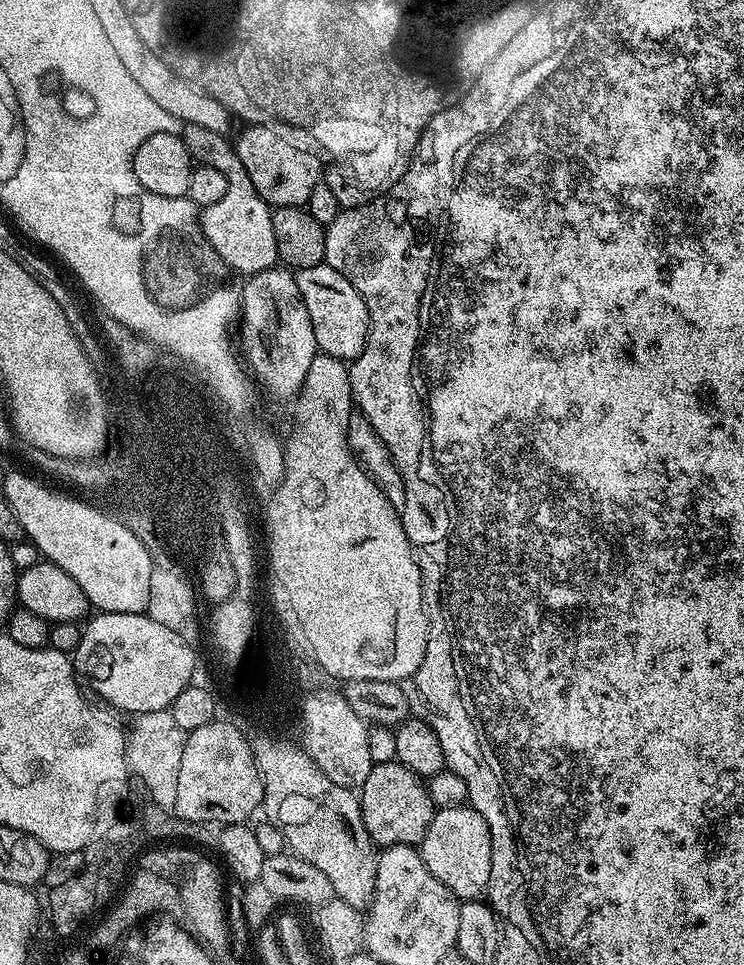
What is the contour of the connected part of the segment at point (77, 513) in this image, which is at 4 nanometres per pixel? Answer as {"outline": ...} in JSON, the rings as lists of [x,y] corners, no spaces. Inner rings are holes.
{"outline":[[[8,472],[4,476],[2,494],[10,502],[10,510],[18,514],[25,537],[49,564],[58,566],[82,586],[89,605],[100,612],[147,613],[150,602],[150,570],[154,566],[152,552],[144,546],[112,514],[77,498],[63,496],[43,488],[24,472]]]}

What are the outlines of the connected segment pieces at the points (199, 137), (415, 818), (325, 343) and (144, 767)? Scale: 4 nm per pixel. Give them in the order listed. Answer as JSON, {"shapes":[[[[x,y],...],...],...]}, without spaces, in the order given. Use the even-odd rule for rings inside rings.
{"shapes":[[[[193,124],[183,125],[182,139],[193,161],[214,166],[214,170],[219,170],[226,177],[226,198],[200,212],[200,225],[210,246],[218,250],[233,272],[245,277],[273,267],[278,260],[272,225],[273,209],[260,197],[258,190],[254,190],[254,182],[250,182],[250,174],[246,174],[233,141],[228,136],[214,134],[214,130]]],[[[399,760],[373,764],[366,782],[358,789],[358,799],[362,822],[373,844],[380,848],[389,848],[395,844],[418,846],[424,840],[434,811],[428,785]]],[[[329,264],[299,269],[295,273],[298,282],[298,294],[310,314],[310,326],[314,326],[316,347],[325,356],[333,356],[345,362],[357,360],[368,341],[368,307],[366,302],[354,290],[338,270]]],[[[171,711],[138,712],[131,717],[132,725],[126,728],[124,757],[129,773],[141,780],[142,788],[149,792],[149,801],[160,808],[175,809],[173,785],[178,780],[178,766],[182,766],[182,750],[186,733],[174,722]]]]}

